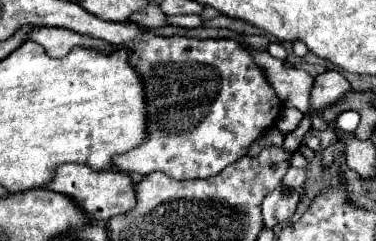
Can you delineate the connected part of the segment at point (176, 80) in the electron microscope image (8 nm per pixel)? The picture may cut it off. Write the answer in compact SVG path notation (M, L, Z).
M147 33L143 39L119 47L127 47L131 51L131 61L145 79L149 103L149 141L113 159L121 171L141 175L161 171L173 179L211 177L223 171L229 163L241 159L249 145L263 131L275 125L283 109L283 101L277 97L263 71L233 39L159 37L155 33Z

